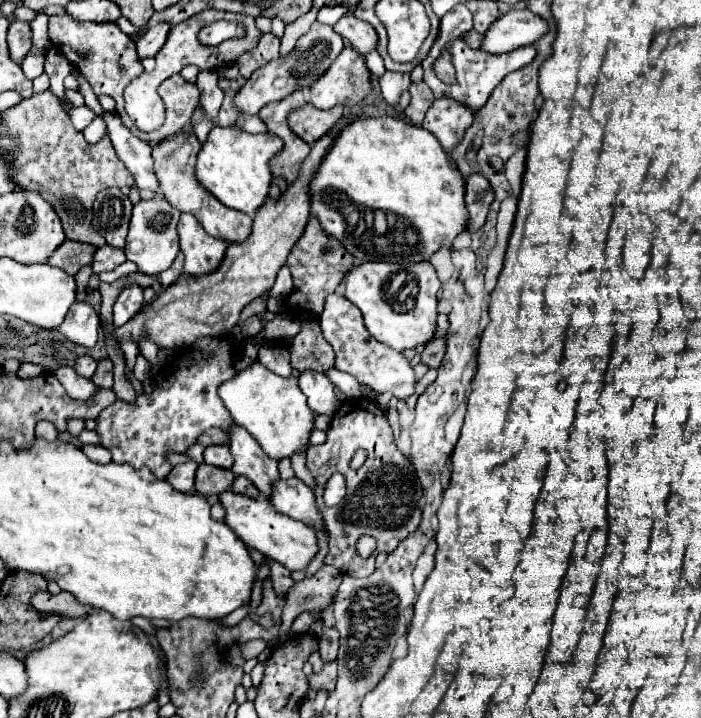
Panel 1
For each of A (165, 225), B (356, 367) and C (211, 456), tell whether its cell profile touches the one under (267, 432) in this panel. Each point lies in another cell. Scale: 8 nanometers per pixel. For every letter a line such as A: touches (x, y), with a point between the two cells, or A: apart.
A: apart
B: apart
C: apart

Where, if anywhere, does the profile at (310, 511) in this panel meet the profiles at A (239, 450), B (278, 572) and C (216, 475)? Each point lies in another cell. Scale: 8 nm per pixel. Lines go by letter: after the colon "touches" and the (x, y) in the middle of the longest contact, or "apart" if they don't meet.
A: touches (271, 486)
B: apart
C: apart

